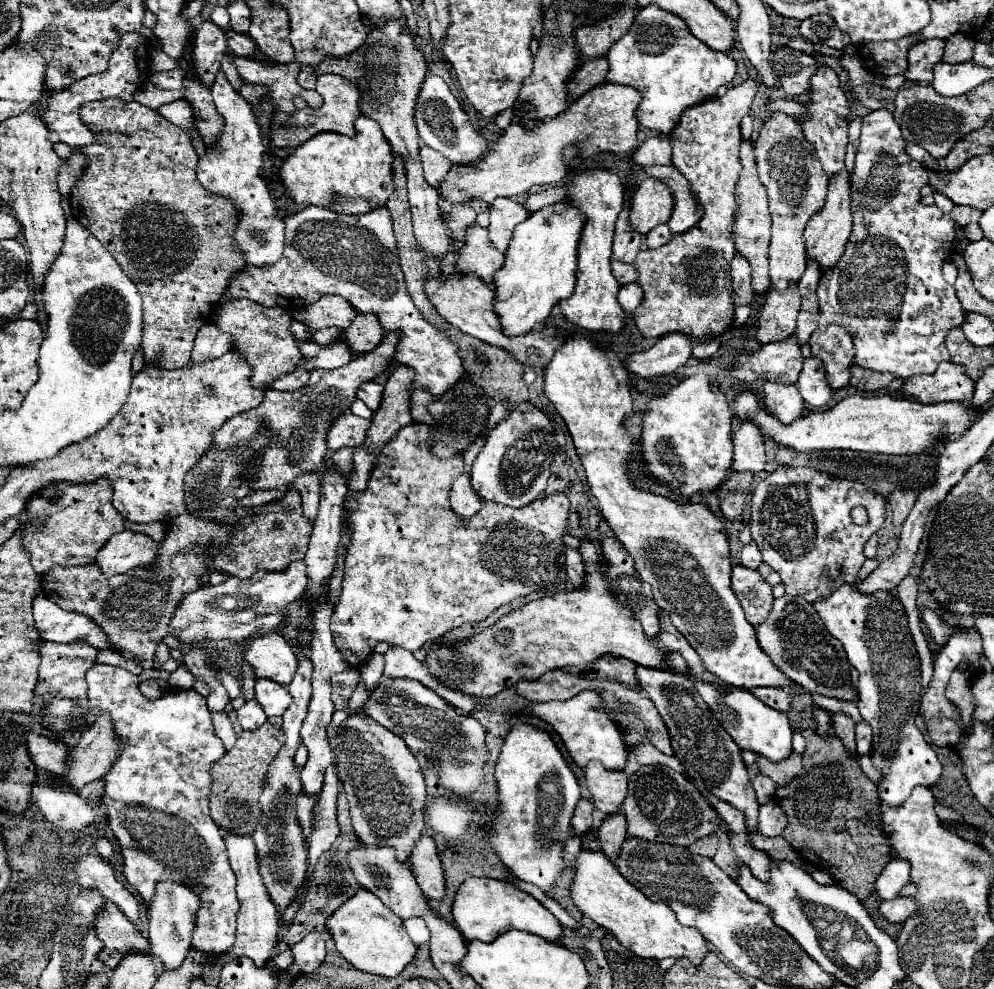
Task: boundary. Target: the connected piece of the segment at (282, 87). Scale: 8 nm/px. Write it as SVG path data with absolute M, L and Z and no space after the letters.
M228 51L226 55L232 59L240 77L246 83L266 85L274 105L278 105L286 113L296 113L293 99L296 96L303 98L303 94L300 93L301 87L297 85L300 65L296 65L296 63L286 63L286 65L262 63L256 59L238 57L232 51Z

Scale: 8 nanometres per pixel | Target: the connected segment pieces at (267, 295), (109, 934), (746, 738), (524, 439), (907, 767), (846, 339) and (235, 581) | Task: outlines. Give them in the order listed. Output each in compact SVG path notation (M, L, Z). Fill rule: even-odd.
M306 207L288 215L284 223L284 257L272 265L272 269L244 267L244 271L232 279L220 301L226 301L226 297L244 297L266 307L294 309L294 303L308 305L328 293L340 295L348 299L358 313L378 315L386 331L400 333L394 363L410 365L416 371L418 389L442 395L464 377L456 345L422 317L406 291L392 217L386 207L364 215L340 215L322 207Z
M110 901L98 911L100 915L94 919L96 935L104 943L100 953L96 955L106 967L114 969L120 963L120 957L130 951L148 953L148 939L134 927L134 923Z
M668 653L666 655L668 663L672 669L676 669L676 673L686 675L694 687L700 691L702 699L706 701L710 713L718 719L718 723L724 727L724 731L728 731L728 735L736 741L736 745L740 749L750 749L754 753L760 753L764 757L768 757L770 761L782 761L784 757L788 757L788 753L792 753L792 729L788 723L788 715L776 709L770 709L768 705L764 705L750 689L746 687L734 687L734 685L724 685L722 689L718 685L700 681L696 677L692 677L688 673L688 665L686 659L680 653Z
M524 401L518 403L508 419L500 421L488 435L484 449L472 463L472 487L488 501L496 501L510 507L522 507L540 497L550 477L554 455L558 453L558 441L552 419L540 407Z
M842 585L836 589L830 597L822 597L814 603L818 615L824 619L828 631L842 641L848 661L858 669L860 679L858 679L858 709L860 715L866 723L872 727L872 763L874 767L882 773L882 781L878 785L878 795L880 801L886 803L888 807L898 807L911 794L916 785L934 785L942 773L942 765L934 753L934 749L926 743L924 735L918 731L914 719L918 715L918 703L920 703L920 657L916 653L910 629L908 629L908 617L904 613L904 607L900 599L892 591L876 591L876 593L860 593L858 585ZM880 745L890 745L886 759L880 753Z
M826 327L824 331L812 333L810 345L812 355L824 361L830 387L846 387L850 379L850 365L854 363L854 345L850 333L840 327Z
M294 561L282 573L266 573L260 571L250 579L228 577L220 585L204 585L196 593L188 593L180 605L176 607L170 633L178 637L178 641L186 645L196 645L200 641L220 641L230 639L238 641L244 637L256 637L260 633L268 633L280 623L284 623L284 613L290 603L298 601L304 595L306 585L306 565L304 561Z

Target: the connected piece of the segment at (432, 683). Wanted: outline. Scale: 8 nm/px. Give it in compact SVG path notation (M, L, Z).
M388 647L388 651L384 653L386 665L384 665L384 677L408 677L408 679L416 679L422 685L430 687L432 691L436 691L440 685L434 677L430 677L430 673L426 673L426 669L422 667L422 663L406 649L402 647Z

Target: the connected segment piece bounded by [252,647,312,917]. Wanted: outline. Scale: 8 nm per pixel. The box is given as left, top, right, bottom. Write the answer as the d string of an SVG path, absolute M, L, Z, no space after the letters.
M308 647L296 649L296 657L298 657L298 669L296 669L292 683L288 685L294 701L290 703L290 707L282 715L282 719L284 719L282 729L286 733L286 741L284 741L282 749L278 751L278 755L274 757L274 761L270 763L268 773L264 777L262 795L260 795L262 815L260 815L260 823L256 825L256 831L252 833L256 851L258 851L260 877L266 885L266 891L268 891L272 903L276 905L276 911L280 917L294 903L298 891L306 885L306 875L308 875L308 845L302 843L302 839L304 839L302 825L296 823L298 811L292 809L292 807L296 807L296 799L302 791L300 773L298 773L298 767L294 765L292 757L300 745L300 727L302 727L302 721L308 713L308 701L312 695L312 687L310 687L312 661L308 655Z

